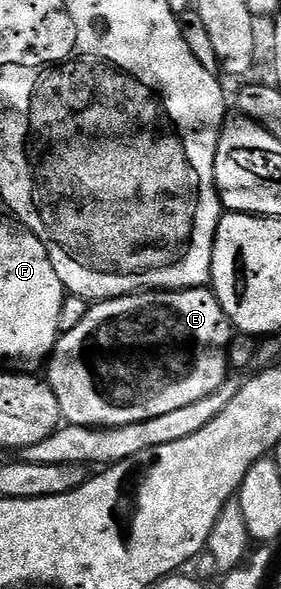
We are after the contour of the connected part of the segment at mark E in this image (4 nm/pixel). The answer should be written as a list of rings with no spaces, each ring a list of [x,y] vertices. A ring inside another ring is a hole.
[[[211,288],[153,289],[151,291],[127,293],[124,297],[111,297],[108,301],[95,302],[89,308],[86,319],[82,319],[82,323],[78,323],[78,327],[74,327],[74,331],[60,334],[56,347],[50,354],[50,360],[47,362],[47,365],[49,365],[46,380],[58,399],[61,418],[67,424],[111,427],[114,425],[142,423],[142,419],[158,419],[158,415],[167,415],[168,412],[175,411],[178,407],[190,407],[190,403],[198,403],[198,399],[206,399],[206,395],[218,391],[218,387],[222,387],[230,377],[228,345],[233,336],[233,326],[230,324],[223,307],[218,303],[216,294],[212,292]]]

